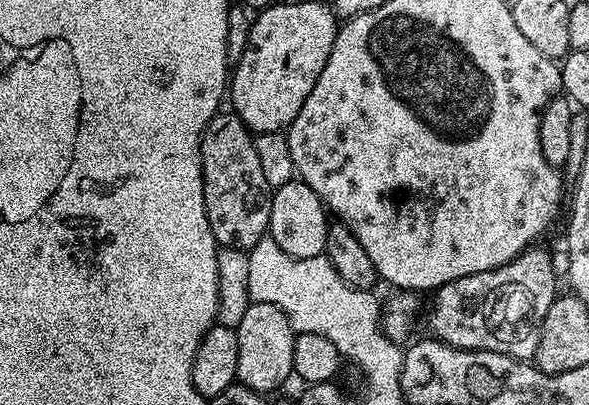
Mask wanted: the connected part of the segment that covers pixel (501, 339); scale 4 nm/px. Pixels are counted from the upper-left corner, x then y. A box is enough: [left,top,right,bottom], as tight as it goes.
[429,248,559,359]

